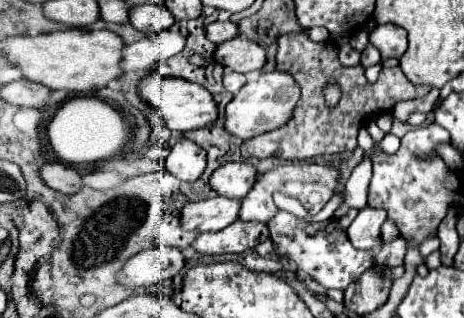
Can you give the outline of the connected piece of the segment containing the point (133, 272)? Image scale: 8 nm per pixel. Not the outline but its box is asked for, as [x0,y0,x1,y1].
[120,246,186,288]

